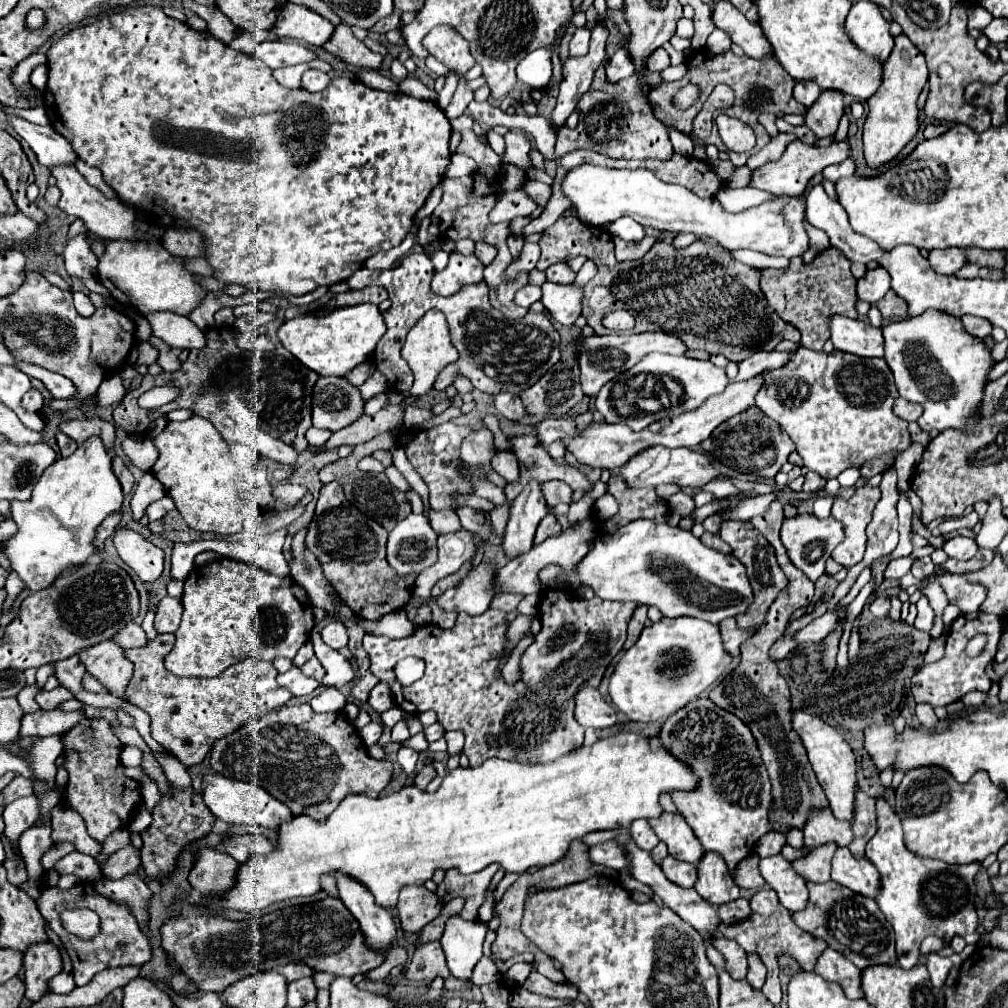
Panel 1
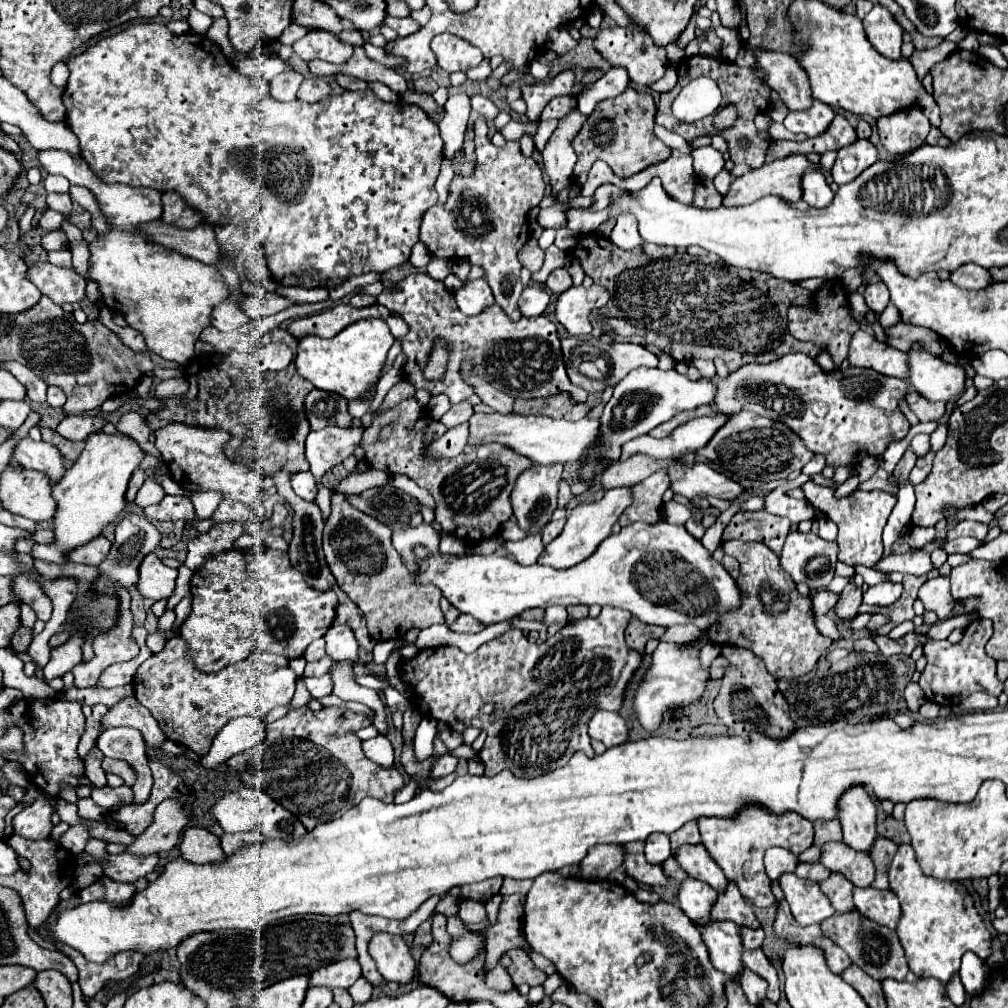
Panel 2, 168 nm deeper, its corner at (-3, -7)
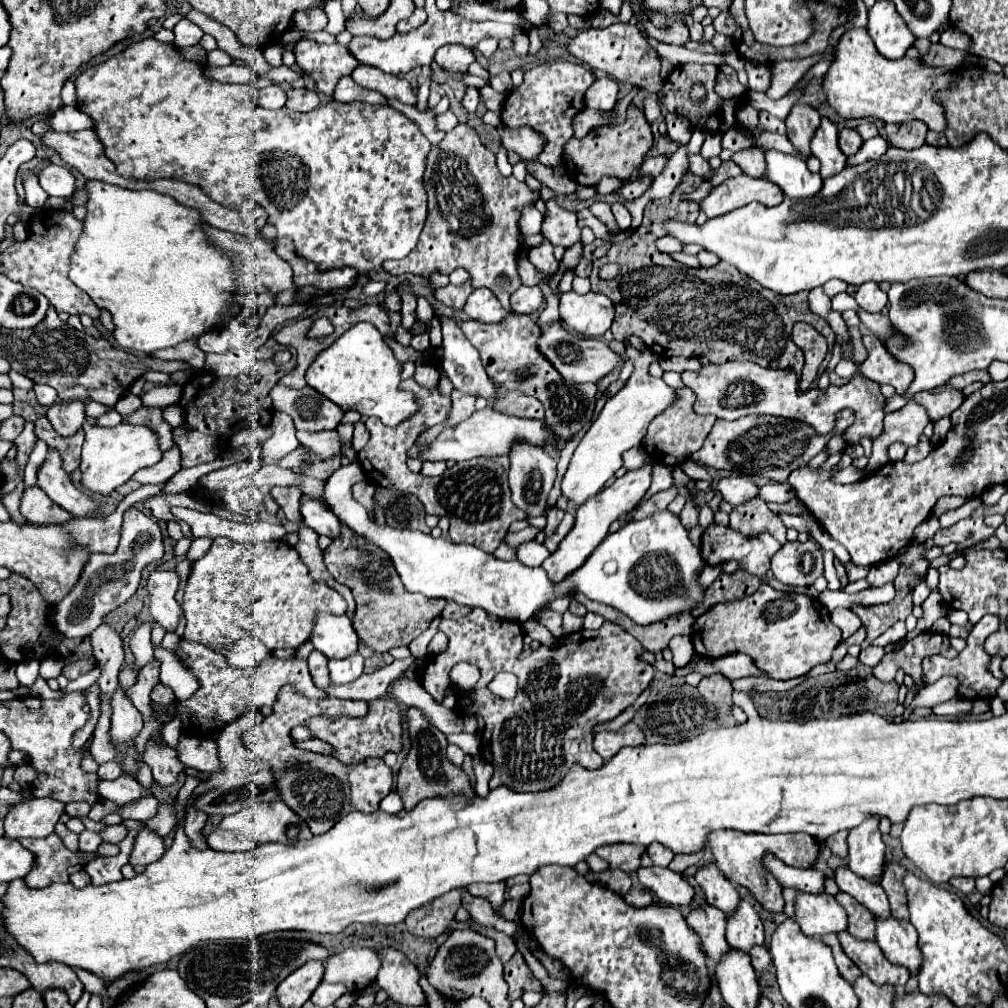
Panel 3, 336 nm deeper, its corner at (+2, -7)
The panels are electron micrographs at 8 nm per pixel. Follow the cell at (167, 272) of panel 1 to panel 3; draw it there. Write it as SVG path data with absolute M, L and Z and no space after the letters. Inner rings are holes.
M87 179L85 189L89 195L87 217L71 257L69 277L97 307L113 315L113 335L117 343L127 351L151 353L155 349L175 347L181 341L219 327L235 293L231 261L225 253L207 243L207 237L199 229L199 213L149 189L133 191L97 179Z

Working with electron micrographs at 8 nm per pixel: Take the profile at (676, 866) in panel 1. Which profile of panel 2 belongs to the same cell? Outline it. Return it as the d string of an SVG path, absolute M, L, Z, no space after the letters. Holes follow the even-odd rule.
M688 877L680 887L680 909L698 925L708 925L712 921L710 909L714 907L718 893L710 885Z

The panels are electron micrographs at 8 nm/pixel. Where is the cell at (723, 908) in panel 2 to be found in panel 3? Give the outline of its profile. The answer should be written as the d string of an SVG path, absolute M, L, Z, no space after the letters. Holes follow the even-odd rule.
M739 901L737 909L727 915L725 939L731 947L749 951L753 945L763 945L763 923L747 901Z

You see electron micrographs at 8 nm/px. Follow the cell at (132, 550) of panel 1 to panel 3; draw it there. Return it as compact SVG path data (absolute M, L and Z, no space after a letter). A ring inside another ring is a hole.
M153 571L147 579L149 613L155 623L163 625L167 631L175 631L181 617L181 605L175 601L177 585L179 579L175 571Z

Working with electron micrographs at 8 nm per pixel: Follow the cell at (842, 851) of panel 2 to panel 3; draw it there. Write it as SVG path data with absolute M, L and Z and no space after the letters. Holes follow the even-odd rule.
M847 865L835 867L835 881L837 881L841 891L853 895L873 915L885 917L885 913L889 913L889 901L887 901L885 891L881 889L879 883L855 875L853 871L849 871Z

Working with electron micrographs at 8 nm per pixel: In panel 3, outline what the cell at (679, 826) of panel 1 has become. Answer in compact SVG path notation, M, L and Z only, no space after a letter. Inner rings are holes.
M707 863L699 867L695 873L695 881L703 889L707 903L717 905L719 909L723 909L723 913L729 913L729 909L737 905L739 893L735 891L735 885L723 877L723 873L717 869L715 863Z

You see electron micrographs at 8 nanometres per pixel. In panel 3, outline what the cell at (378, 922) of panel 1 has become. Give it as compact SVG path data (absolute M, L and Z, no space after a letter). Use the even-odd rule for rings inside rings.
M381 947L377 949L377 955L381 959L377 985L385 989L395 1003L403 1005L425 1003L423 989L419 987L419 971L405 957L405 953L393 947Z

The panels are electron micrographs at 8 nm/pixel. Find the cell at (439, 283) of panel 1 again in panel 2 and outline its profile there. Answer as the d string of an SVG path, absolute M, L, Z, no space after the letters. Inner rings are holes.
M486 279L470 281L468 285L454 291L454 297L456 297L458 309L464 315L478 315L478 313L482 313L482 309L488 309L490 305L494 305L494 295L492 295Z

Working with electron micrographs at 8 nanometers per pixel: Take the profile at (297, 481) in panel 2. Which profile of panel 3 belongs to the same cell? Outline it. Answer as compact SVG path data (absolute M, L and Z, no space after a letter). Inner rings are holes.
M303 497L301 499L301 515L305 519L305 523L317 531L319 535L327 535L327 537L337 537L339 533L339 519L337 515L325 505L325 501L317 501L311 497Z

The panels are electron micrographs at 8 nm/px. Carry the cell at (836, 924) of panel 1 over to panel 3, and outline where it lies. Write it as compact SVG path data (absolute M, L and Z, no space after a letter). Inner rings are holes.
M847 931L837 933L841 947L845 955L861 969L863 975L867 975L873 983L883 985L889 983L893 987L905 987L907 979L911 977L909 969L903 965L891 963L885 953L881 953L881 947L875 941L861 941L853 937Z

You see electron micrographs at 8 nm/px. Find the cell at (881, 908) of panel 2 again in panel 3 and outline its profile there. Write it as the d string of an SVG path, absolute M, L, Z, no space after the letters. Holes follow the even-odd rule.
M873 917L875 921L875 941L889 957L889 961L897 965L905 965L911 975L917 973L917 961L921 955L917 953L917 933L907 919L889 917Z

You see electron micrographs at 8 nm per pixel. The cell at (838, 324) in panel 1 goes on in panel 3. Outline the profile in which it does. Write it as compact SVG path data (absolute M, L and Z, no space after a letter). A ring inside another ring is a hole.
M863 335L867 359L859 363L859 373L871 381L893 385L901 395L913 381L913 369L907 363L897 361L875 335Z

